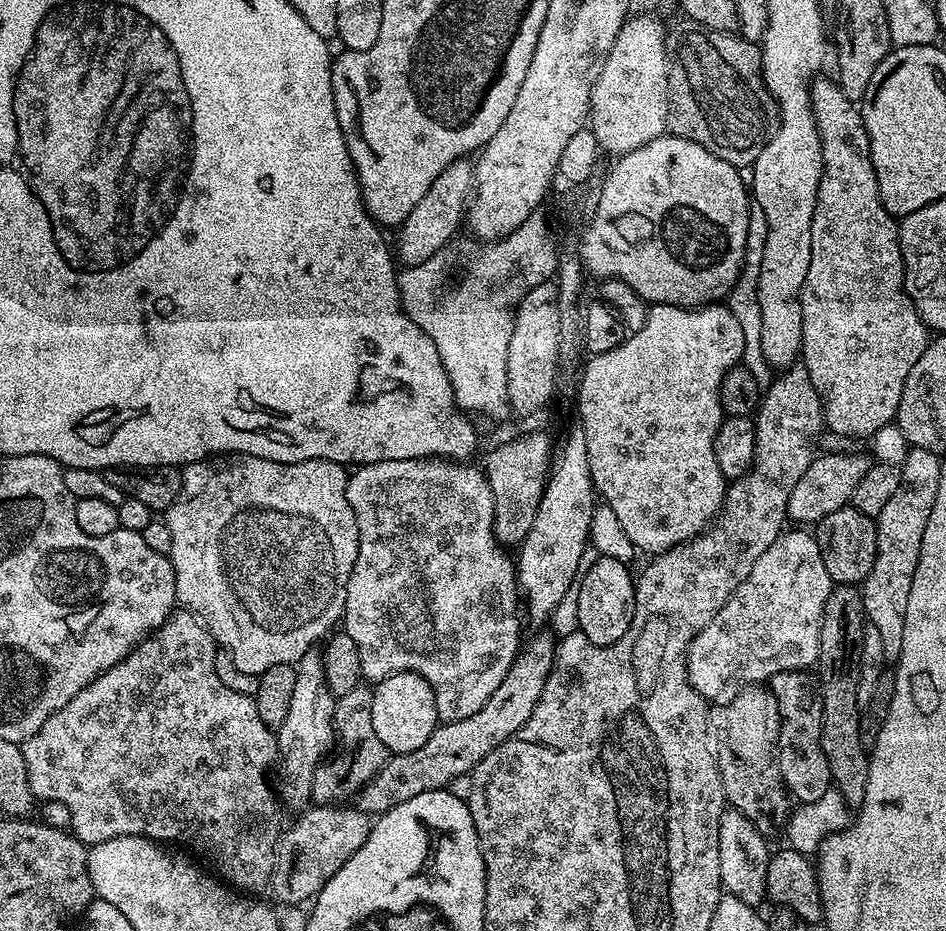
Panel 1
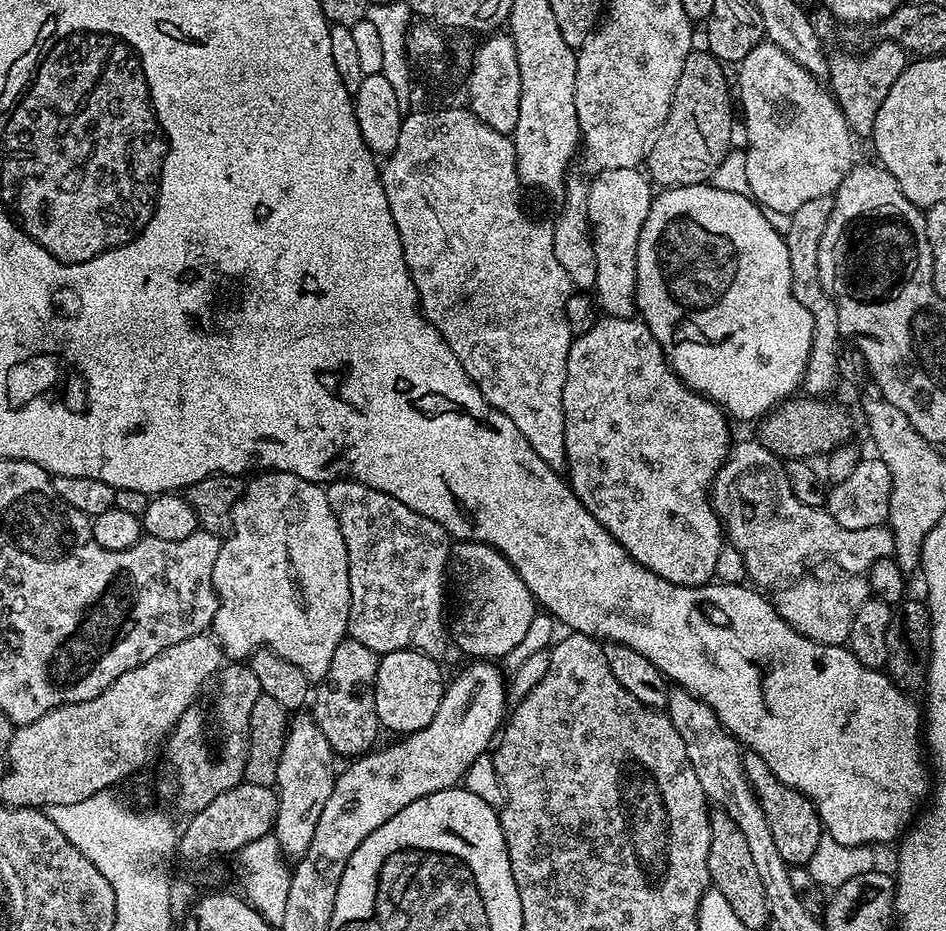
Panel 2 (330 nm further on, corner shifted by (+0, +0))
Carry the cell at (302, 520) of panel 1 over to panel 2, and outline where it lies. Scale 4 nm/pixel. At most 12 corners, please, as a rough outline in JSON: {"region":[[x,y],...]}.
{"region":[[261,471],[232,511],[211,631],[318,682],[348,630],[321,485]]}

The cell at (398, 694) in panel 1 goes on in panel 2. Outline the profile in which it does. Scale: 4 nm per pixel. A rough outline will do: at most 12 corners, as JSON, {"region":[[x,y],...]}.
{"region":[[411,648],[385,652],[374,706],[381,729],[432,723],[446,676]]}

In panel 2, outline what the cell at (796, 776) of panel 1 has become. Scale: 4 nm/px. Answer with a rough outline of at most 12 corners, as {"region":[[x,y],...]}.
{"region":[[758,754],[744,773],[770,822],[778,854],[806,866],[822,835],[807,796]]}

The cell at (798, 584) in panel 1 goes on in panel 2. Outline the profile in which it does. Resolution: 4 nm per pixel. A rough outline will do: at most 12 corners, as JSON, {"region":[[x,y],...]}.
{"region":[[797,578],[777,614],[814,642],[847,645],[867,579]]}

